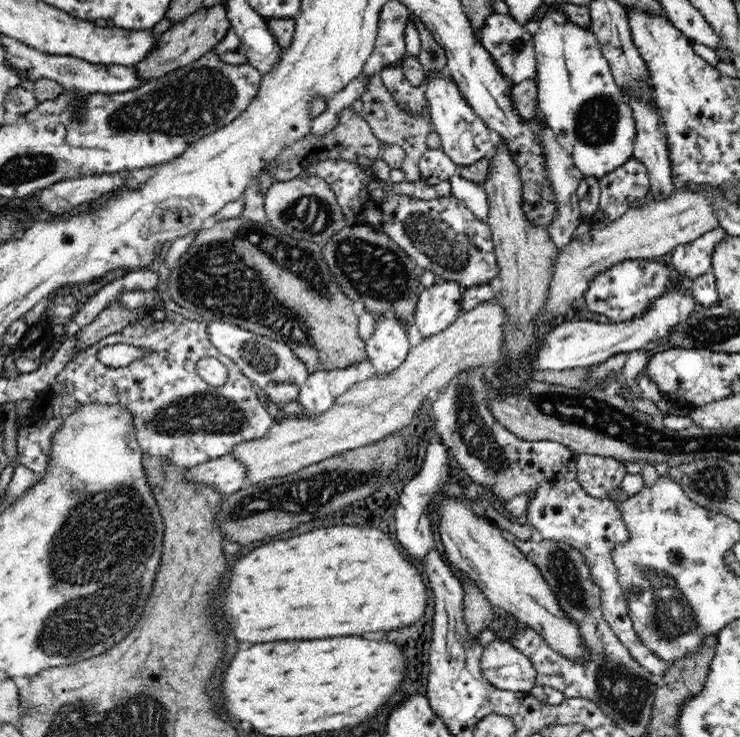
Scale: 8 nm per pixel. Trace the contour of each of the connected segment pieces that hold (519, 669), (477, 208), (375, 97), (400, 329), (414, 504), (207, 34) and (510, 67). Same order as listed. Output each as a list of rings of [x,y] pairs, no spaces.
[[[500,636],[483,647],[479,666],[495,690],[528,692],[536,686],[538,673],[530,659]]]
[[[458,172],[449,178],[451,194],[463,200],[480,221],[487,222],[489,205],[485,202],[484,189],[479,183],[467,180]]]
[[[380,75],[370,78],[365,91],[360,96],[360,100],[362,100],[360,115],[370,125],[374,136],[381,142],[389,145],[397,144],[404,149],[406,162],[401,169],[404,171],[406,181],[416,182],[416,180],[419,180],[418,160],[429,149],[426,140],[430,131],[433,130],[431,117],[426,113],[412,115],[410,111],[400,109]]]
[[[382,313],[375,318],[373,335],[365,342],[369,361],[376,372],[386,373],[398,368],[409,354],[408,325],[396,315]]]
[[[432,438],[428,452],[426,452],[426,460],[424,466],[420,468],[420,472],[416,472],[416,476],[406,484],[406,488],[400,494],[398,506],[396,506],[396,534],[398,534],[398,542],[402,544],[402,548],[406,548],[406,552],[410,552],[410,556],[414,556],[414,560],[418,560],[418,564],[424,564],[426,554],[430,552],[430,548],[434,546],[434,532],[432,531],[432,520],[430,512],[433,512],[433,504],[438,500],[440,490],[448,480],[450,465],[448,464],[447,446],[441,443],[441,438]]]
[[[224,2],[209,9],[203,7],[190,15],[179,24],[172,25],[158,37],[158,50],[152,52],[150,60],[146,60],[146,64],[135,65],[142,79],[146,77],[146,79],[153,80],[173,70],[188,66],[188,64],[204,56],[210,49],[214,49],[214,46],[225,38],[229,28],[232,27],[228,7]]]
[[[494,13],[486,17],[486,23],[481,31],[481,43],[496,60],[497,67],[514,85],[537,76],[537,62],[535,61],[534,41],[528,30],[522,24],[512,20],[510,14]]]

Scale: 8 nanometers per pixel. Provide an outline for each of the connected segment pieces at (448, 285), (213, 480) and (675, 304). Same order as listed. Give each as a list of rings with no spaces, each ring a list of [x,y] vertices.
[[[440,277],[431,288],[425,289],[419,295],[415,306],[415,325],[423,337],[434,336],[435,333],[442,332],[458,318],[464,298],[464,295],[460,294],[461,287],[461,282],[446,281],[444,277]]]
[[[228,453],[190,467],[186,479],[214,485],[222,494],[229,495],[249,484],[246,473],[245,466]]]
[[[673,273],[670,276],[670,286],[663,292],[663,296],[654,300],[644,314],[635,316],[629,321],[621,323],[599,323],[588,320],[571,320],[554,327],[544,337],[544,341],[537,350],[534,360],[530,360],[531,370],[567,370],[572,368],[589,368],[604,364],[619,352],[632,352],[646,348],[650,342],[662,342],[666,334],[680,324],[686,316],[694,312],[699,306],[696,304],[690,277],[686,274]]]

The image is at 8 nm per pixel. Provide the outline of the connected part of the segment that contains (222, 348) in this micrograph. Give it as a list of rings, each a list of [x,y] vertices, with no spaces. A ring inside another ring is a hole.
[[[220,321],[206,323],[210,339],[218,352],[234,361],[266,399],[276,404],[296,401],[300,386],[306,382],[309,372],[305,362],[294,354],[287,343],[271,340],[267,336],[258,335],[235,324]]]

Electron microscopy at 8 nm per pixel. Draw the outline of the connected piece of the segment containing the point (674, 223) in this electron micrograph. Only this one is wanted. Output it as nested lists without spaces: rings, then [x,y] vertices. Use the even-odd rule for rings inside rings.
[[[678,191],[668,199],[652,200],[641,207],[632,207],[606,228],[592,228],[588,234],[574,238],[573,242],[558,254],[553,274],[549,300],[545,304],[540,321],[552,322],[556,316],[573,315],[573,302],[583,298],[588,291],[590,278],[608,271],[612,266],[627,259],[658,260],[667,258],[673,250],[719,228],[714,218],[712,201],[704,191]]]

